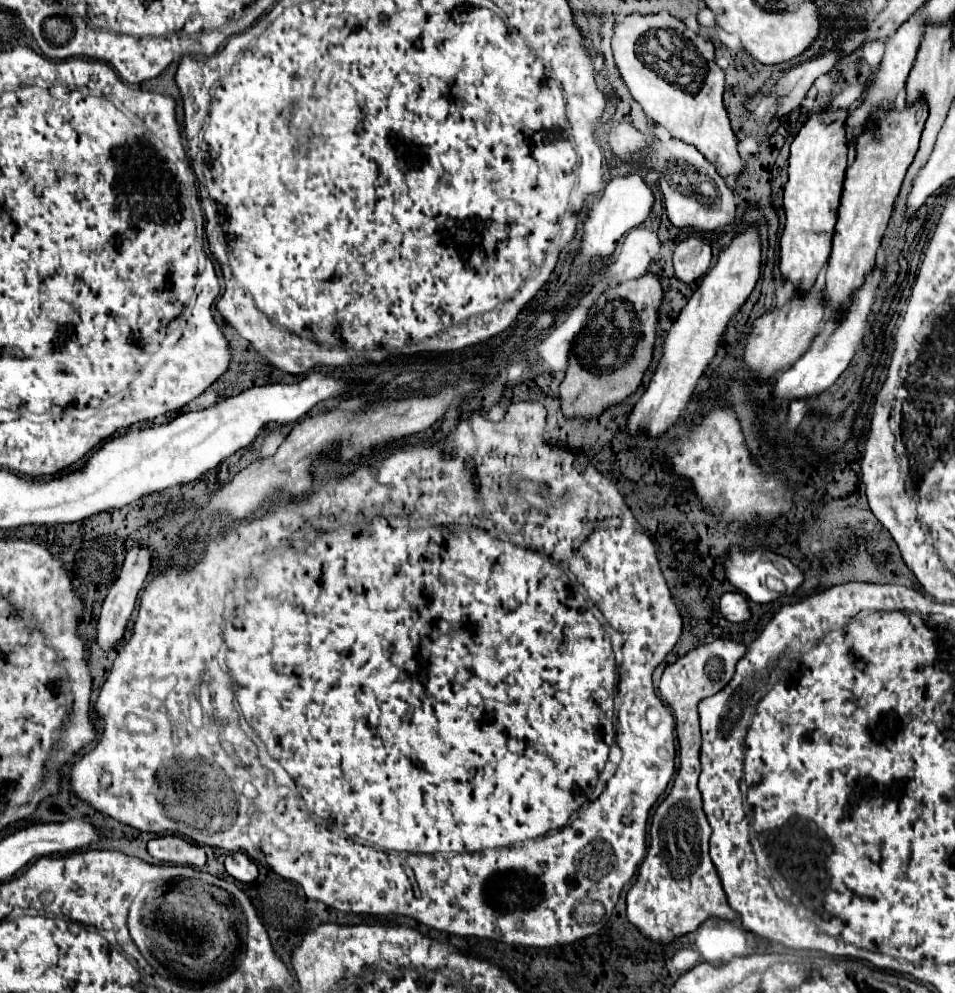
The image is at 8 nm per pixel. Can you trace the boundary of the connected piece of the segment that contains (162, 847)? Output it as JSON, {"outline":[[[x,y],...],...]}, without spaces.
{"outline":[[[154,837],[148,841],[148,853],[158,859],[160,863],[172,863],[172,865],[186,865],[200,869],[206,863],[206,853],[200,845],[188,843],[180,837]]]}

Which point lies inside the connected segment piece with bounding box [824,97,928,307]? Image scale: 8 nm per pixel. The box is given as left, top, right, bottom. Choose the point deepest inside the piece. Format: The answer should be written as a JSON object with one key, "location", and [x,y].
{"location":[884,151]}

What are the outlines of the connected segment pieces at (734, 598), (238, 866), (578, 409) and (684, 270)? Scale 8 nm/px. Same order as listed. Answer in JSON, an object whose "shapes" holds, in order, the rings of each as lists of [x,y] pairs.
{"shapes":[[[[724,593],[720,599],[720,613],[732,623],[746,623],[750,619],[750,607],[740,593]]],[[[230,853],[224,861],[228,875],[232,875],[240,883],[252,883],[258,877],[256,863],[246,853]]],[[[652,273],[622,281],[596,299],[580,333],[574,337],[568,371],[560,385],[560,403],[566,417],[594,419],[636,391],[652,361],[660,303],[660,277]]],[[[688,237],[674,251],[674,273],[684,283],[694,283],[712,263],[712,249],[700,237]]]]}

